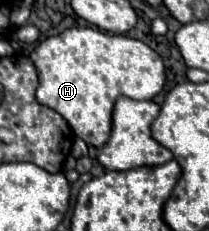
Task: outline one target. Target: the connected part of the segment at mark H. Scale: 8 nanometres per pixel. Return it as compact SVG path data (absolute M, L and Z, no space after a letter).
M68 28L62 34L50 36L34 46L34 50L30 52L30 60L34 62L40 80L36 100L42 106L56 110L70 124L78 138L96 148L100 148L108 140L112 126L112 106L118 96L128 96L134 100L152 100L164 88L166 80L162 58L150 46L130 36L110 34L96 28Z

